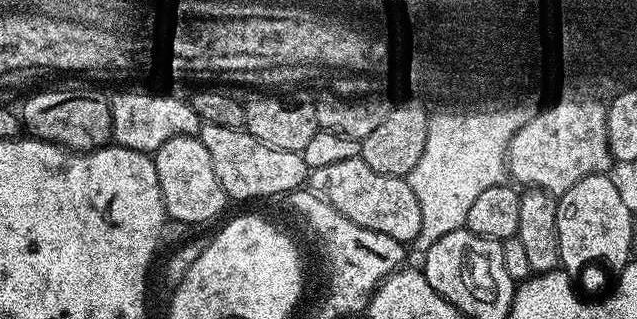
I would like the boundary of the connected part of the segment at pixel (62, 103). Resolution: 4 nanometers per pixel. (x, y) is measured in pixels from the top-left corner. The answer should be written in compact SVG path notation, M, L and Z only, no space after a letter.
M32 91L18 112L23 128L37 141L49 141L74 153L92 153L112 141L108 101L100 97L59 97L50 91Z

